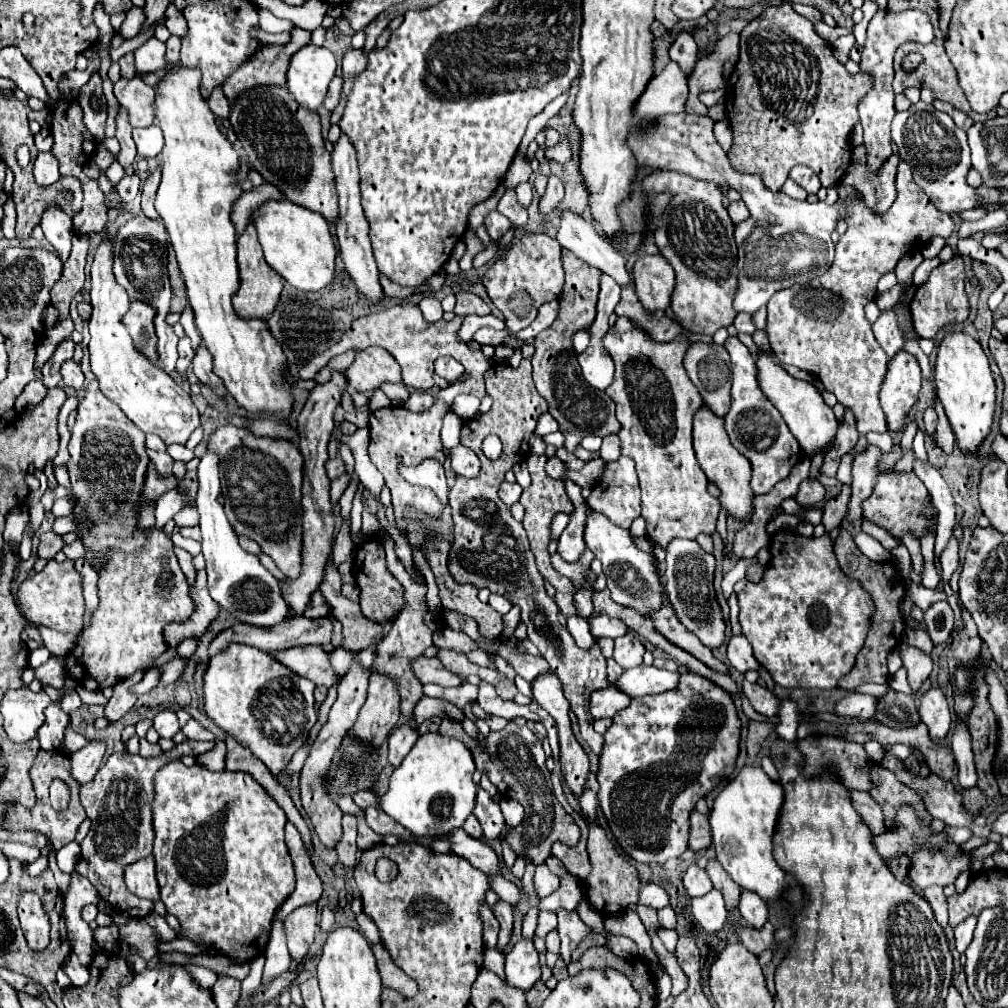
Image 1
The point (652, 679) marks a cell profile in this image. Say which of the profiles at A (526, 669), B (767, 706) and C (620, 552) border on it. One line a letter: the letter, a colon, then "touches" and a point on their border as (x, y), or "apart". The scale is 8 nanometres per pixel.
A: apart
B: apart
C: apart

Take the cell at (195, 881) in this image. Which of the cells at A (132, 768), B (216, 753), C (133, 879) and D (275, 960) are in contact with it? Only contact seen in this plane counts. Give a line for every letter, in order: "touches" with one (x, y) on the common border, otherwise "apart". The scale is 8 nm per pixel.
A: touches (153, 798)
B: touches (208, 768)
C: touches (155, 875)
D: touches (269, 936)

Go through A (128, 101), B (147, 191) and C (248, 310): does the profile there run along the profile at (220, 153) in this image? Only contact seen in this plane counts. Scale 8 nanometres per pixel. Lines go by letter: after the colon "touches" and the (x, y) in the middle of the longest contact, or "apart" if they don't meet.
A: touches (154, 105)
B: touches (155, 194)
C: touches (239, 286)

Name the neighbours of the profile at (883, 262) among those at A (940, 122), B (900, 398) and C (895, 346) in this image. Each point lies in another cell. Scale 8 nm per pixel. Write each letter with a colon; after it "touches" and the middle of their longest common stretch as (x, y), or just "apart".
A: touches (923, 190)
B: touches (879, 397)
C: touches (878, 343)

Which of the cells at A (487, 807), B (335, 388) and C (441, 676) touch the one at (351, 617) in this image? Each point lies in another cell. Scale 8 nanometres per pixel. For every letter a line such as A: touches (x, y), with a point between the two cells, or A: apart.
A: apart
B: touches (323, 578)
C: apart

